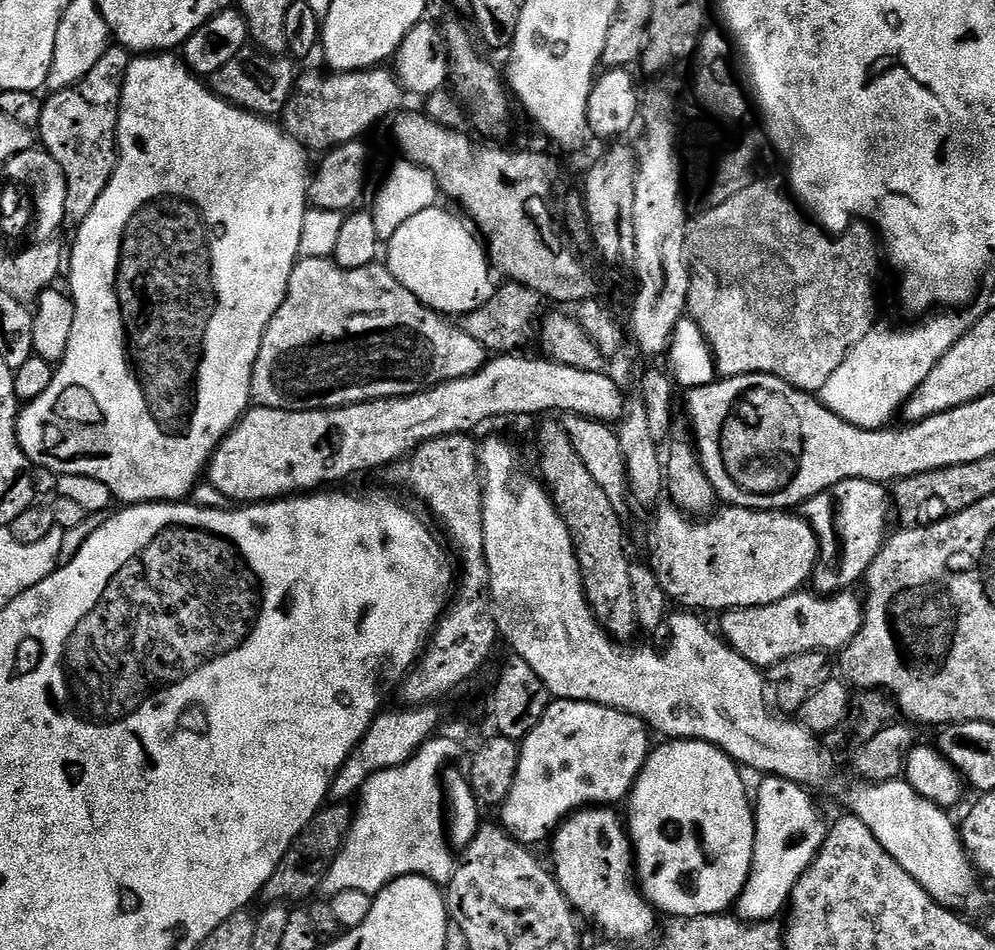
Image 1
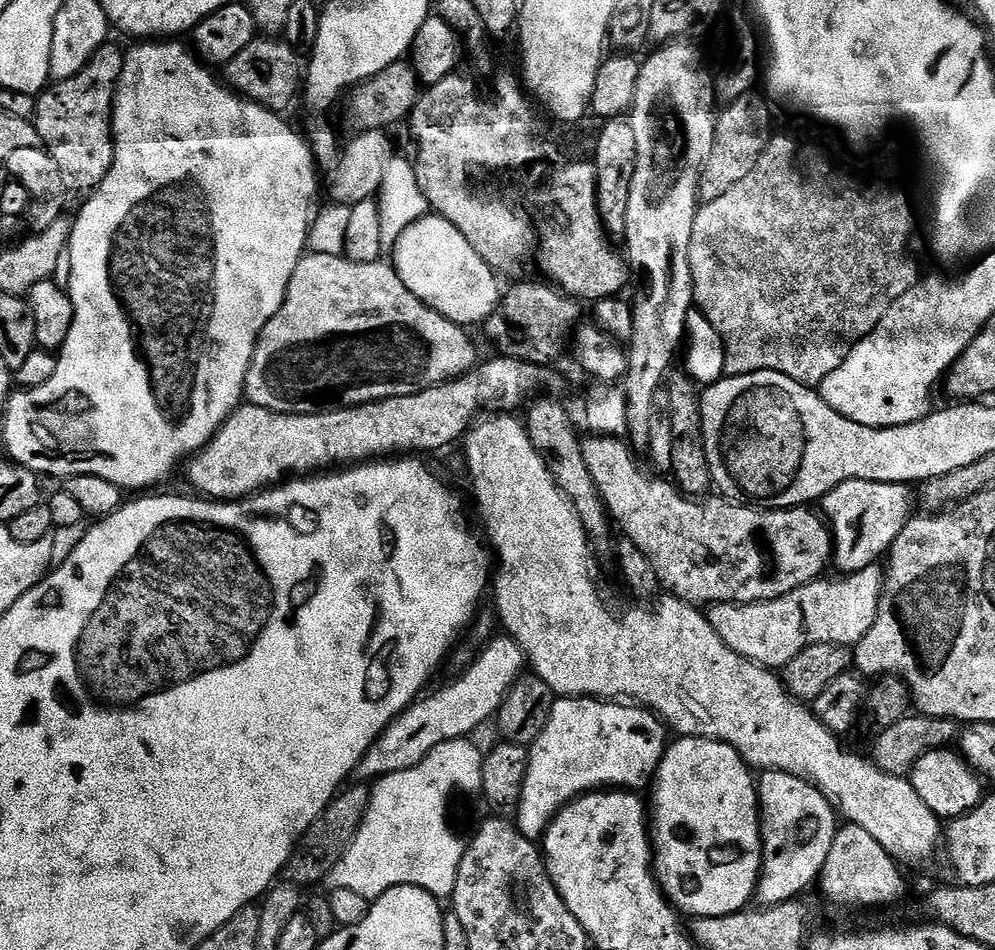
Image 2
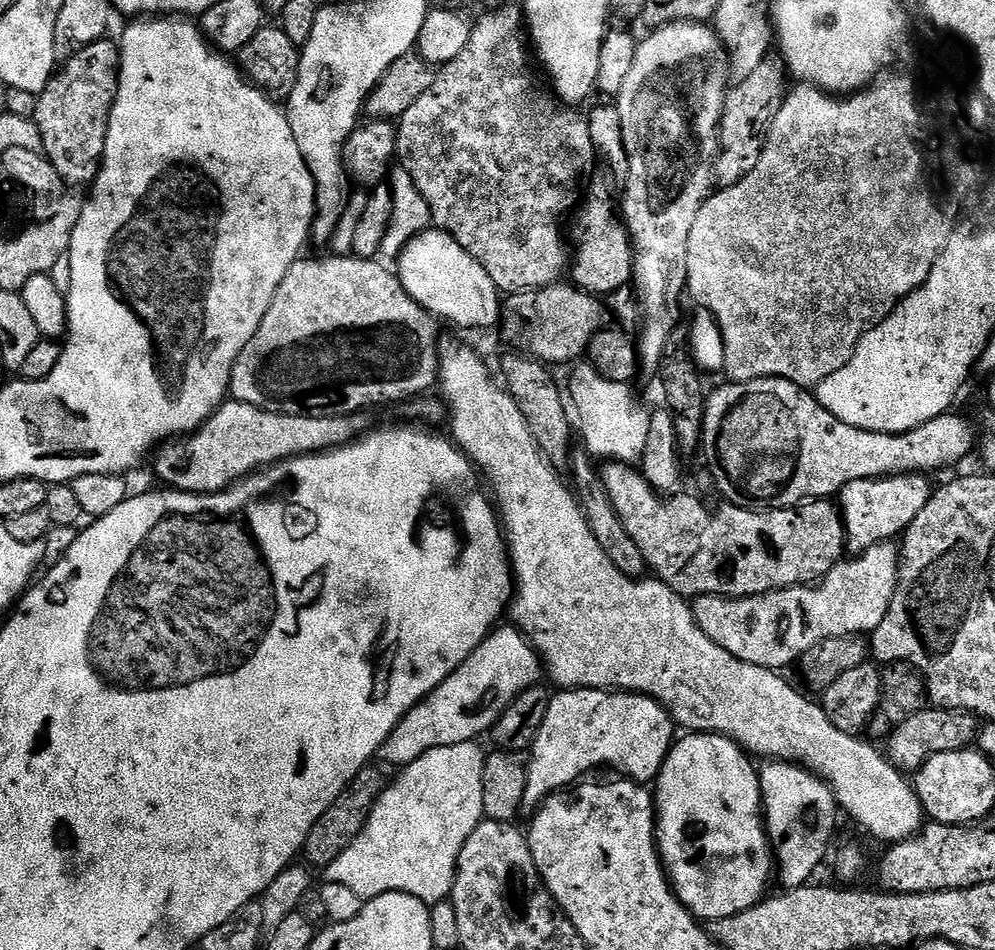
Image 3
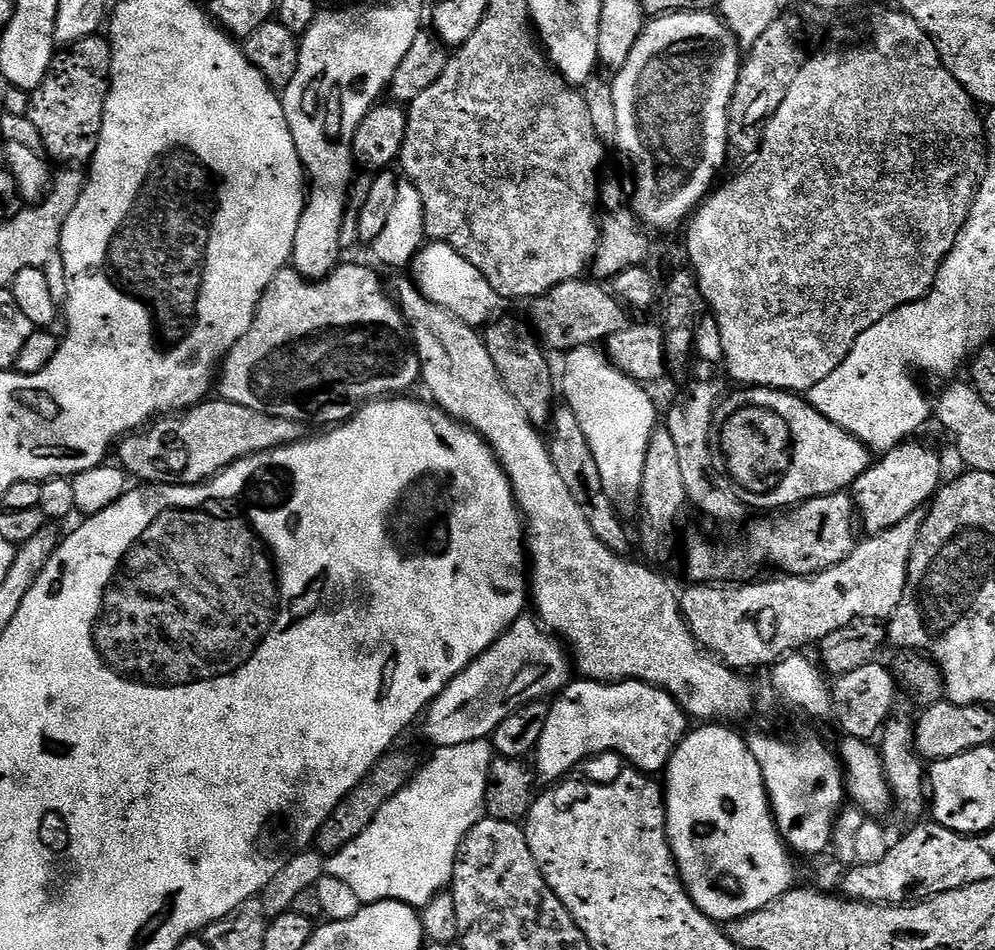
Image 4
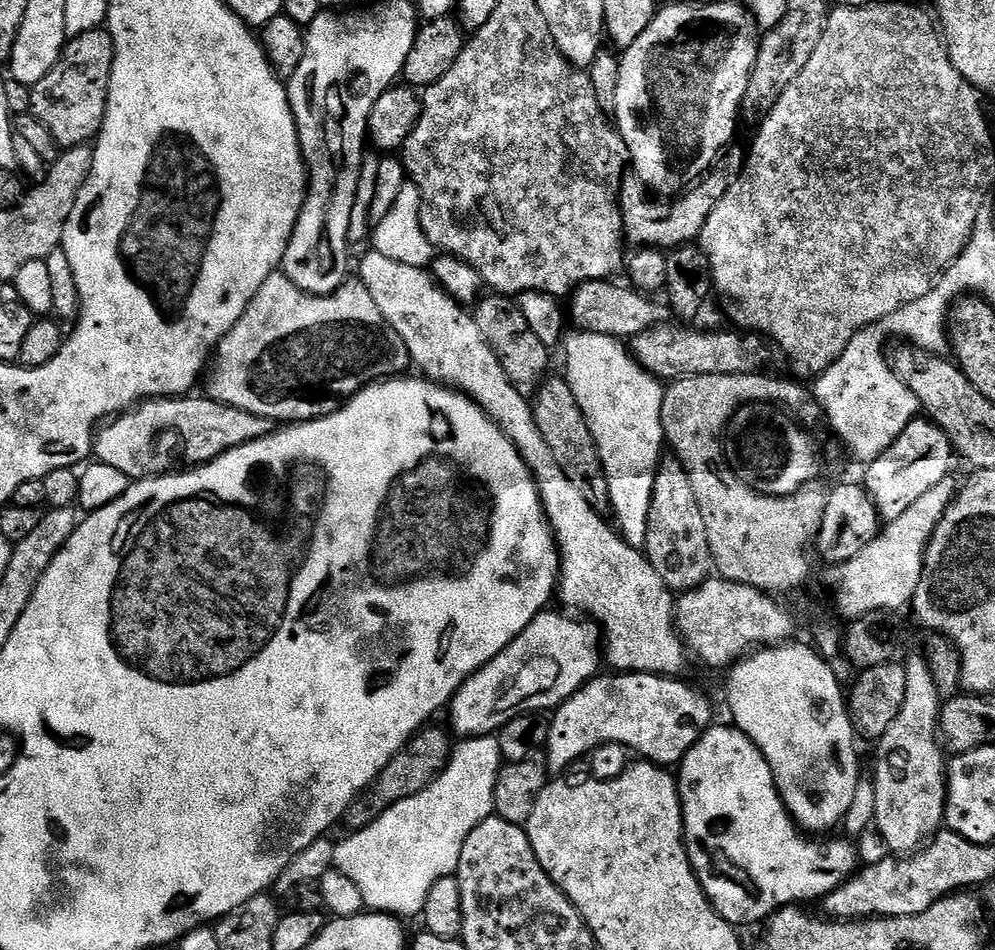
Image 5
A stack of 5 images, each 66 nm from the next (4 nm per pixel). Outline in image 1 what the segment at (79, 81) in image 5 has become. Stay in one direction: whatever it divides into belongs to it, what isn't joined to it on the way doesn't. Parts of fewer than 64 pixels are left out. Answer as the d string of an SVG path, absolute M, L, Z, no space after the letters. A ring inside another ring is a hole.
M110 46L82 82L44 100L38 125L38 140L44 151L58 162L66 180L65 225L78 226L94 210L94 202L102 198L102 190L116 172L118 145L116 127L126 70L133 57L128 49Z

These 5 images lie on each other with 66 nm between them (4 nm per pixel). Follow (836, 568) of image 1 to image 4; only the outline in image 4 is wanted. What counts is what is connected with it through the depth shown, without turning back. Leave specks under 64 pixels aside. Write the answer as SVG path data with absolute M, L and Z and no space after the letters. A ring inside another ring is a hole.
M905 442L896 448L887 449L884 456L875 461L859 476L854 485L854 499L859 519L865 533L885 532L898 522L910 518L910 514L921 511L942 487L940 480L940 456L924 444Z

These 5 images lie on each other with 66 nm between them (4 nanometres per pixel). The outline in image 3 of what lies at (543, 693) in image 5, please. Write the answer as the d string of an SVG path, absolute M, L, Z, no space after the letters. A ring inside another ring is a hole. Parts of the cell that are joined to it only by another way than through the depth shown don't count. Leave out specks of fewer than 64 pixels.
M500 626L489 632L487 638L478 646L478 650L474 650L474 654L470 654L470 658L466 658L466 662L460 664L458 670L454 670L454 674L445 678L421 704L416 704L404 715L388 741L380 747L378 756L379 759L385 760L385 765L412 764L418 758L422 758L422 754L435 748L479 741L479 736L483 732L484 735L491 733L492 727L500 721L500 717L514 702L514 698L518 698L526 689L535 688L541 683L540 675L545 675L546 668L531 639L515 626L504 627Z

